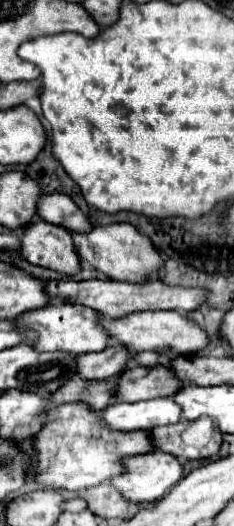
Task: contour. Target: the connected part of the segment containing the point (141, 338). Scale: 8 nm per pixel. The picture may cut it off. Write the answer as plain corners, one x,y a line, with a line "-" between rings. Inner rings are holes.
159,310
159,312
137,312
137,314
129,314
127,318
119,318
119,320
111,320
111,318
103,318
103,326
109,332
111,338
115,338
117,342
123,342
129,350
133,352
155,352
155,354
195,354
205,350
211,340
209,334
195,322
191,322
185,314
181,312
173,312
173,310

